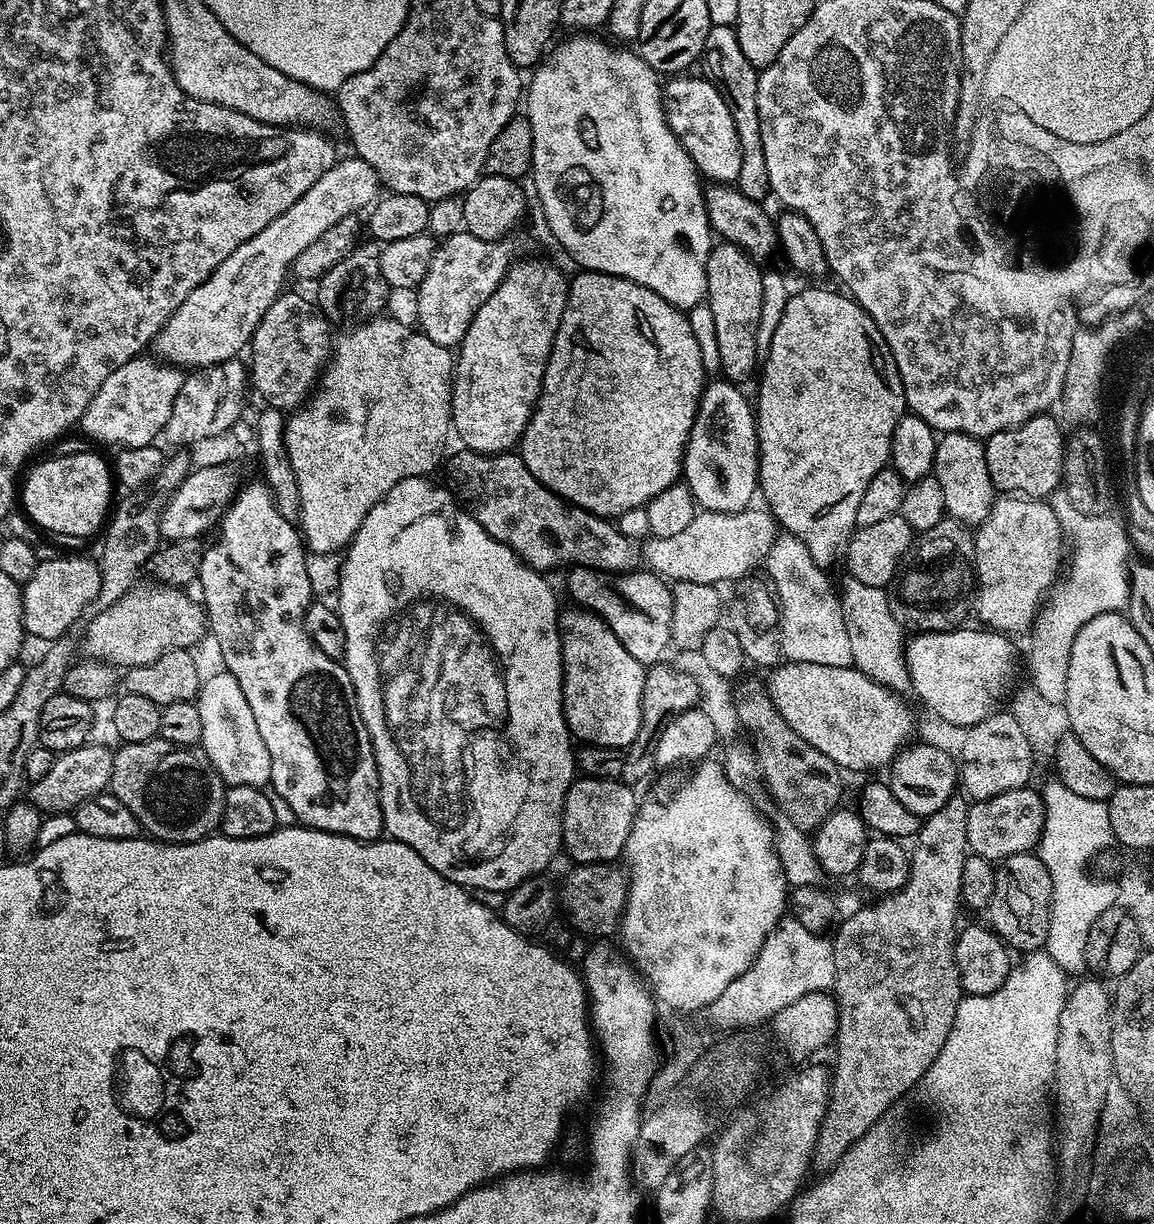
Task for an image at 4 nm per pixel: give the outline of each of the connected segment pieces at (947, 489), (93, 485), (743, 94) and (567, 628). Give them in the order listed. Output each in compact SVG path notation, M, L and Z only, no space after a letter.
M945 432L936 441L936 453L932 472L942 486L946 497L946 513L961 524L979 526L990 514L992 504L998 495L990 478L990 466L986 466L984 444L965 432Z
M68 452L35 464L27 469L28 477L26 472L22 480L22 508L27 518L52 536L72 534L92 538L96 531L97 535L105 527L114 504L114 472L109 461L107 464L96 452Z
M713 24L706 34L704 50L702 64L708 67L707 79L712 81L718 94L722 94L722 102L726 102L734 118L734 126L738 130L738 142L742 142L742 170L738 170L738 178L734 181L735 187L739 188L742 194L746 194L746 198L767 201L770 189L758 118L758 82L760 81L758 70L750 62L746 62L746 54L742 54L742 46L738 46L736 29L733 25Z
M575 610L563 617L562 647L564 649L564 717L568 723L568 731L577 741L585 745L597 744L607 748L624 750L634 742L642 722L642 692L645 665L639 664L614 638L614 634L606 626L601 616L595 616L587 610Z

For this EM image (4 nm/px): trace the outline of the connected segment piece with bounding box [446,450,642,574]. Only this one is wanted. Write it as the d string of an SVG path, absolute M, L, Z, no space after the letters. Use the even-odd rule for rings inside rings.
M459 451L446 460L451 491L486 534L515 552L529 568L545 570L564 564L625 574L641 567L642 548L637 541L626 538L611 519L582 510L542 486L515 451L498 452L494 456Z

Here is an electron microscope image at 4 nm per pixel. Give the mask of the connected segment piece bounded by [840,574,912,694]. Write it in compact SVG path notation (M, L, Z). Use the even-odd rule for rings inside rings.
M848 574L842 584L840 582L840 595L852 645L853 665L887 688L901 694L907 693L912 680L903 658L904 630L890 610L887 591L869 586Z

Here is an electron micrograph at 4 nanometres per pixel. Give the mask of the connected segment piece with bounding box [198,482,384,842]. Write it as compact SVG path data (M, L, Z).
M257 482L257 484L248 484L245 488L243 485L236 492L234 499L224 509L223 515L218 520L219 528L220 533L217 534L216 541L203 549L199 566L198 587L200 586L200 592L204 595L202 607L206 613L206 628L210 636L216 639L217 646L220 647L220 656L224 659L223 667L234 678L238 678L238 686L242 686L242 694L246 694L246 702L250 702L254 722L258 722L258 734L262 734L262 742L266 742L266 750L270 750L271 788L278 790L278 794L286 798L290 810L294 810L297 821L301 825L317 828L323 832L337 832L340 836L353 836L354 839L365 842L381 839L384 832L384 819L378 791L380 779L376 769L372 739L360 717L354 686L350 682L350 674L341 661L331 660L326 654L322 654L322 650L314 646L314 642L304 629L304 615L309 604L313 603L314 597L310 578L306 575L306 548L302 543L297 525L291 520L282 518L282 514L278 514L278 506L274 502L272 491L268 489L267 484Z

